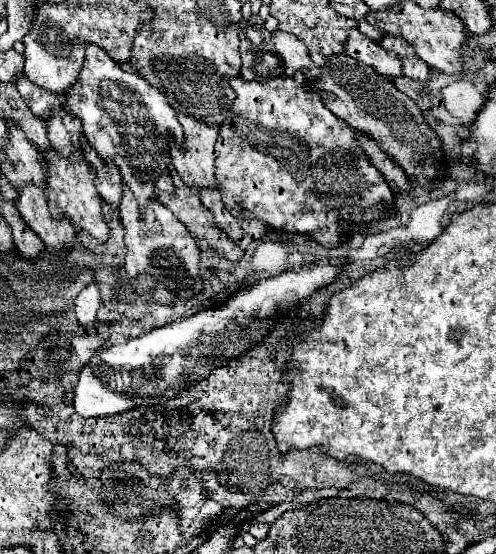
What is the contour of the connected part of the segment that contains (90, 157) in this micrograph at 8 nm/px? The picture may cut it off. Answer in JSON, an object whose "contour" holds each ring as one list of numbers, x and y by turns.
{"contour":[[81,137,85,151,85,159,89,161,89,165,95,169,95,185,103,197,105,203,109,203,115,211,119,211,119,201,123,197,123,179,121,173,117,171,117,167,113,163,105,163,97,157,95,149,85,141,85,137]]}

